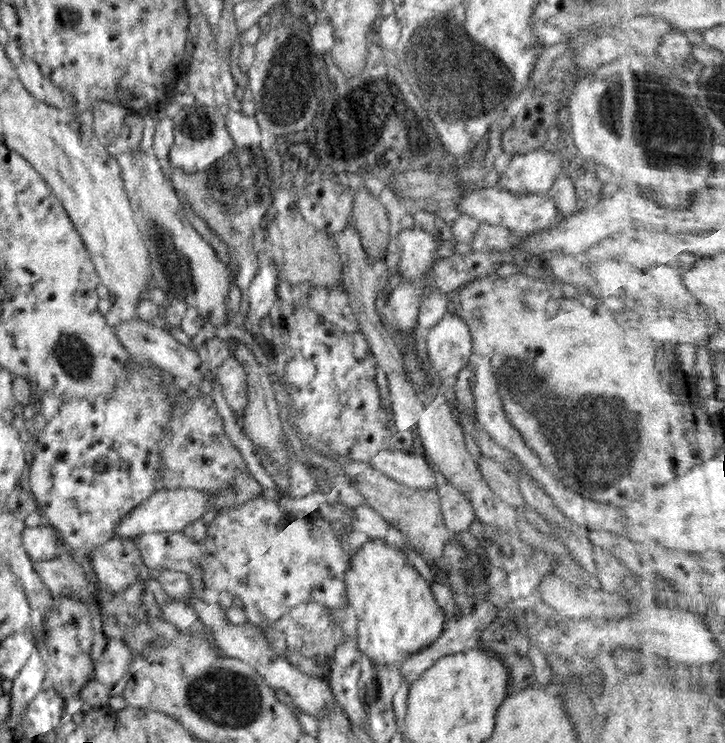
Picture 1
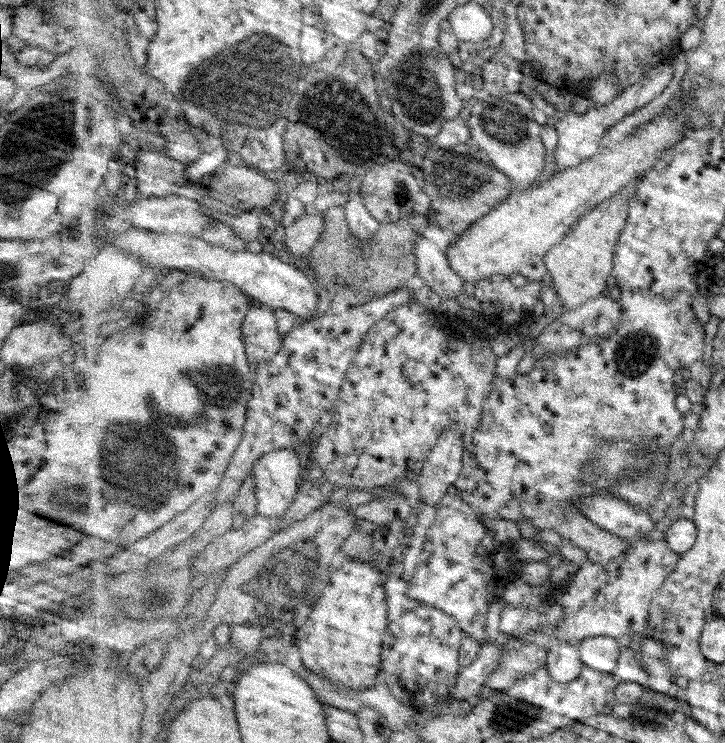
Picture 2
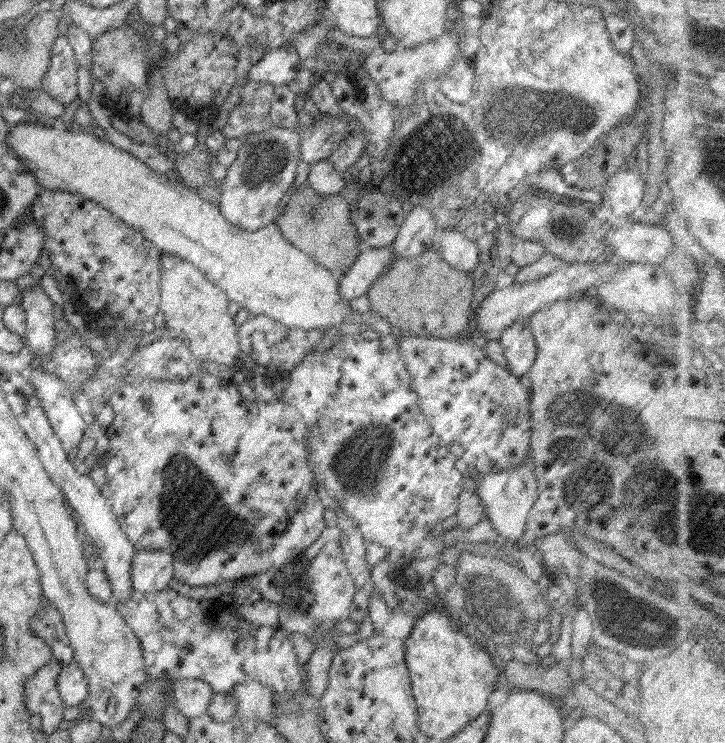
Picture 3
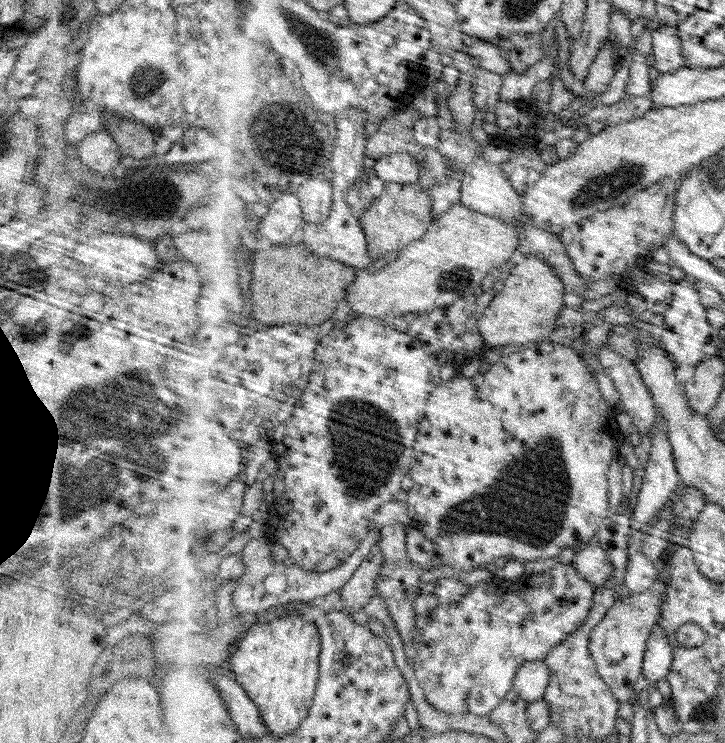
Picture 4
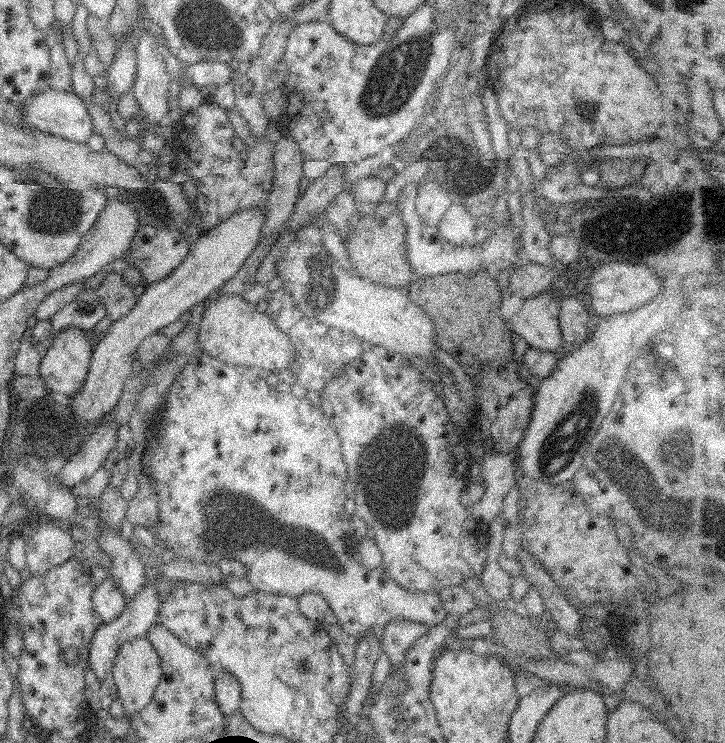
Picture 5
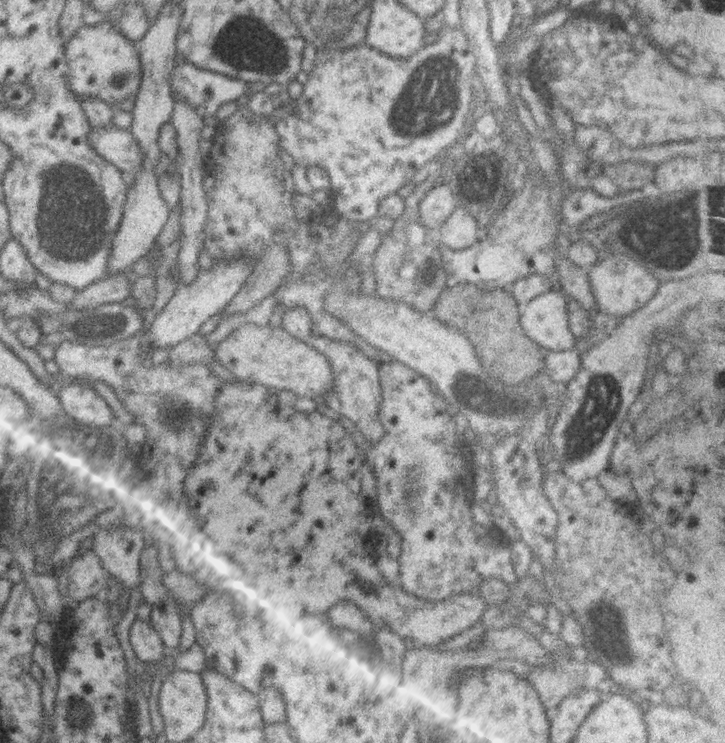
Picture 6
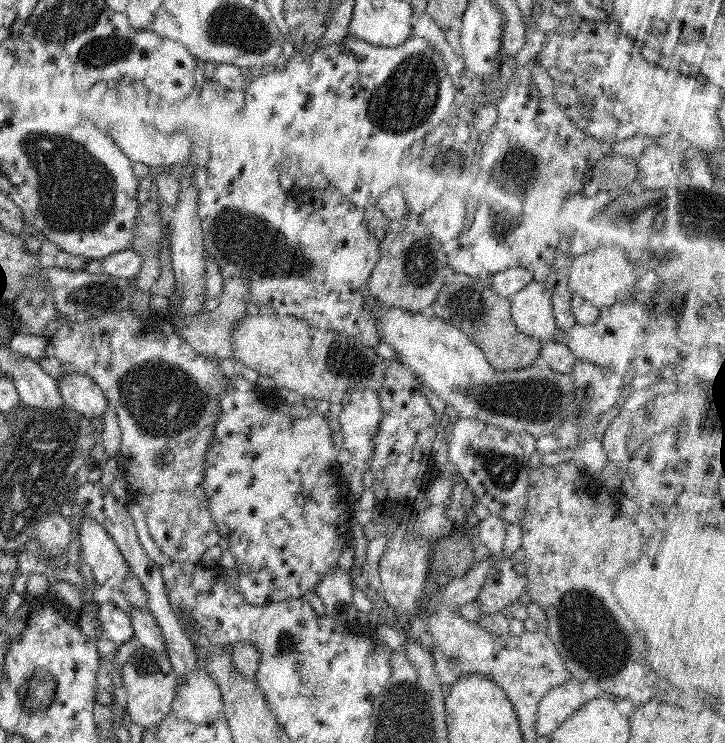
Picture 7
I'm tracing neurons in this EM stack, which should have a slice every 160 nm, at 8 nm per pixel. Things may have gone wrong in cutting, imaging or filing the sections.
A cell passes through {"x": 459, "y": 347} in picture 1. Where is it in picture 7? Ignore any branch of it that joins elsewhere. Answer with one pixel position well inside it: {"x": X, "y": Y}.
{"x": 532, "y": 310}

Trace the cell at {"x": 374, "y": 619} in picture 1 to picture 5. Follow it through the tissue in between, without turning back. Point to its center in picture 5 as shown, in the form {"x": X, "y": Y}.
{"x": 474, "y": 695}

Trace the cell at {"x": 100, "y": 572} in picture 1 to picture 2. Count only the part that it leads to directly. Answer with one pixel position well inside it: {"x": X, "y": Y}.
{"x": 584, "y": 419}

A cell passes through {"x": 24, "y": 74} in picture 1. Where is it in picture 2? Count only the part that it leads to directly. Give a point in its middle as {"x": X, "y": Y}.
{"x": 579, "y": 137}

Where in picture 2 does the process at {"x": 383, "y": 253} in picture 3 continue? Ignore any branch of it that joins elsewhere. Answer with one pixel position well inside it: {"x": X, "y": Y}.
{"x": 431, "y": 265}

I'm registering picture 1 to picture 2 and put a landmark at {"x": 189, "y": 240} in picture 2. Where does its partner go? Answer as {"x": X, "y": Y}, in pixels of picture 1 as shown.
{"x": 524, "y": 232}

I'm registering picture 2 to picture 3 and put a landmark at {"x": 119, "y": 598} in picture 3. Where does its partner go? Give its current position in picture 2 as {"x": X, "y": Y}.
{"x": 661, "y": 554}

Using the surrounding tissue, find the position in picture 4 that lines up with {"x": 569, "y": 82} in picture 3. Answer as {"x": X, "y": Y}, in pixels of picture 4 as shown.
{"x": 166, "y": 51}

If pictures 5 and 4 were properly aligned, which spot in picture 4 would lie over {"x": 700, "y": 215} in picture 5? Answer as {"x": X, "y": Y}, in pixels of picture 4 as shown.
{"x": 50, "y": 184}

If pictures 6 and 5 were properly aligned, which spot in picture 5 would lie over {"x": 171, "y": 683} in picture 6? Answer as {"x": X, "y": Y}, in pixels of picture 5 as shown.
{"x": 136, "y": 654}

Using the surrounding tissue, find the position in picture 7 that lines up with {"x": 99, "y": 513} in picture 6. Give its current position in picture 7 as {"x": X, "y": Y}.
{"x": 65, "y": 485}

